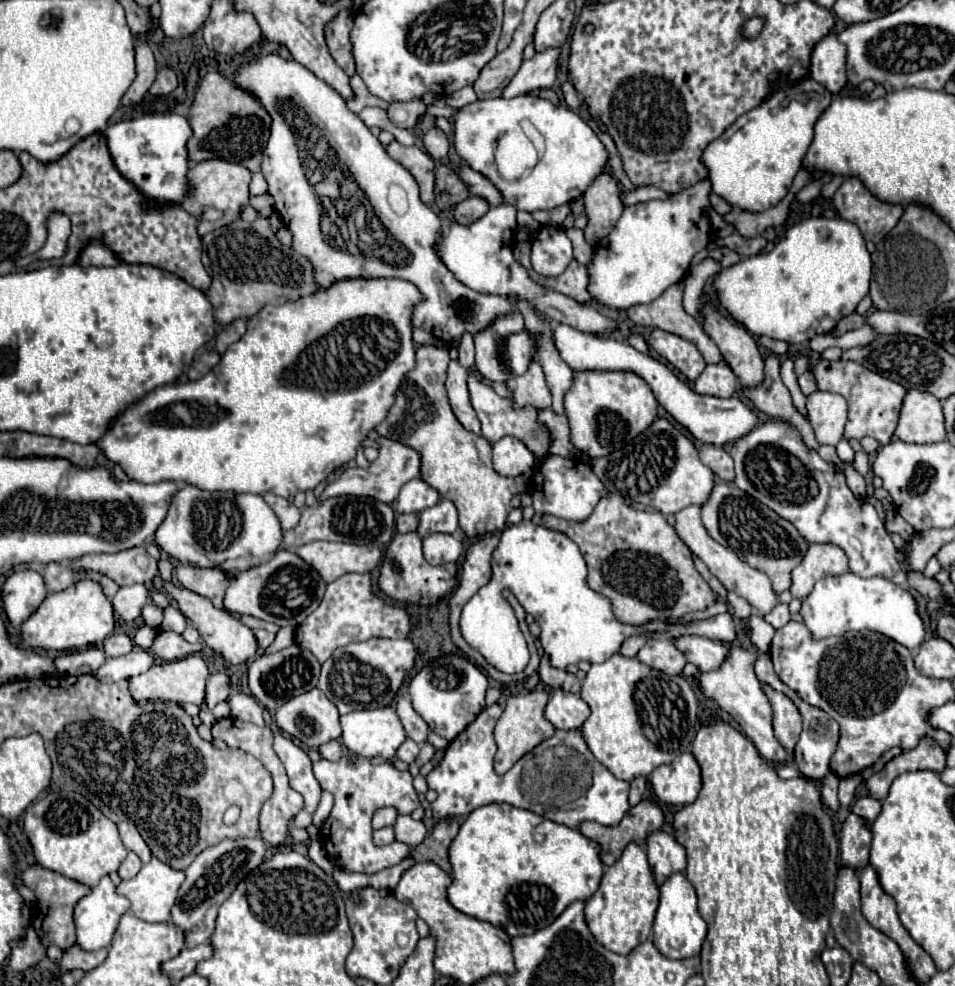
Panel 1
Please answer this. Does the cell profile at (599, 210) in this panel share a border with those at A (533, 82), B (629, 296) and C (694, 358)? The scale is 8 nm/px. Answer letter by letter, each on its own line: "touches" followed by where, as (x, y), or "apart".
A: apart
B: touches (611, 229)
C: apart

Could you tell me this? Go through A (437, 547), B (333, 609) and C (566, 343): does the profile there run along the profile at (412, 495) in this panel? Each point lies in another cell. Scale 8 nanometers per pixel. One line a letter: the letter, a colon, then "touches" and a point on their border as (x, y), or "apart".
A: apart
B: apart
C: apart

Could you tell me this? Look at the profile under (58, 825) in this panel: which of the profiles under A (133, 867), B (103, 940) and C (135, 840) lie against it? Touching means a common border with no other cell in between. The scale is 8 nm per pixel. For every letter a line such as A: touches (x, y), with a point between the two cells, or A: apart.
A: touches (123, 861)
B: touches (99, 880)
C: touches (120, 838)

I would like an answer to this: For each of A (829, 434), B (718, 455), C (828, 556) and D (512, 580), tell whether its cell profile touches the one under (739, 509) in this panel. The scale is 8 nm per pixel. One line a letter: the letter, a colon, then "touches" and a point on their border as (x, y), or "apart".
A: apart
B: touches (725, 481)
C: touches (797, 565)
D: apart

